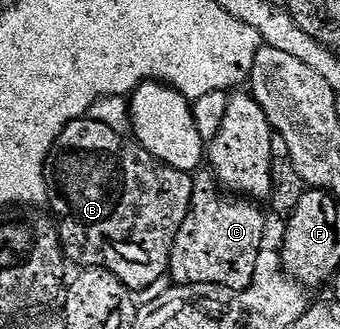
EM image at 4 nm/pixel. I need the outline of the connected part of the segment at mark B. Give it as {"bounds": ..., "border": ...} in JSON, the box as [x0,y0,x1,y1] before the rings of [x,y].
{"bounds":[46,118,195,290],"border":[[[89,118],[73,120],[56,138],[50,151],[46,187],[56,217],[58,237],[71,265],[106,268],[131,290],[146,288],[167,275],[170,251],[178,228],[190,209],[195,177],[160,162],[133,138],[108,130]]]}

